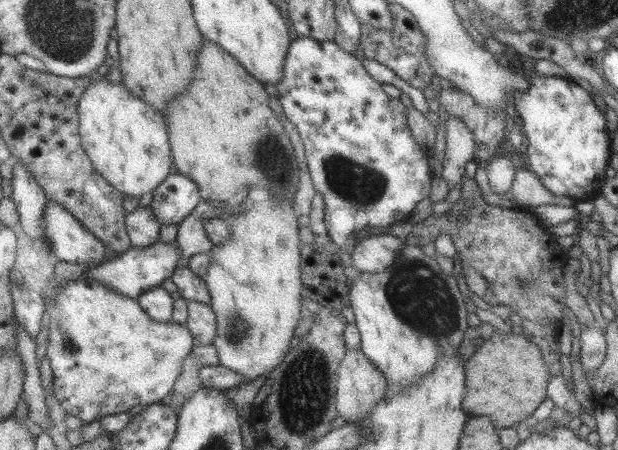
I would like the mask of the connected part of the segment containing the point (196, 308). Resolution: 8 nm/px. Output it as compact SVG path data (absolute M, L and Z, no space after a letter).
M188 300L186 302L187 321L185 326L197 344L212 344L215 337L215 315L210 306L202 302Z

